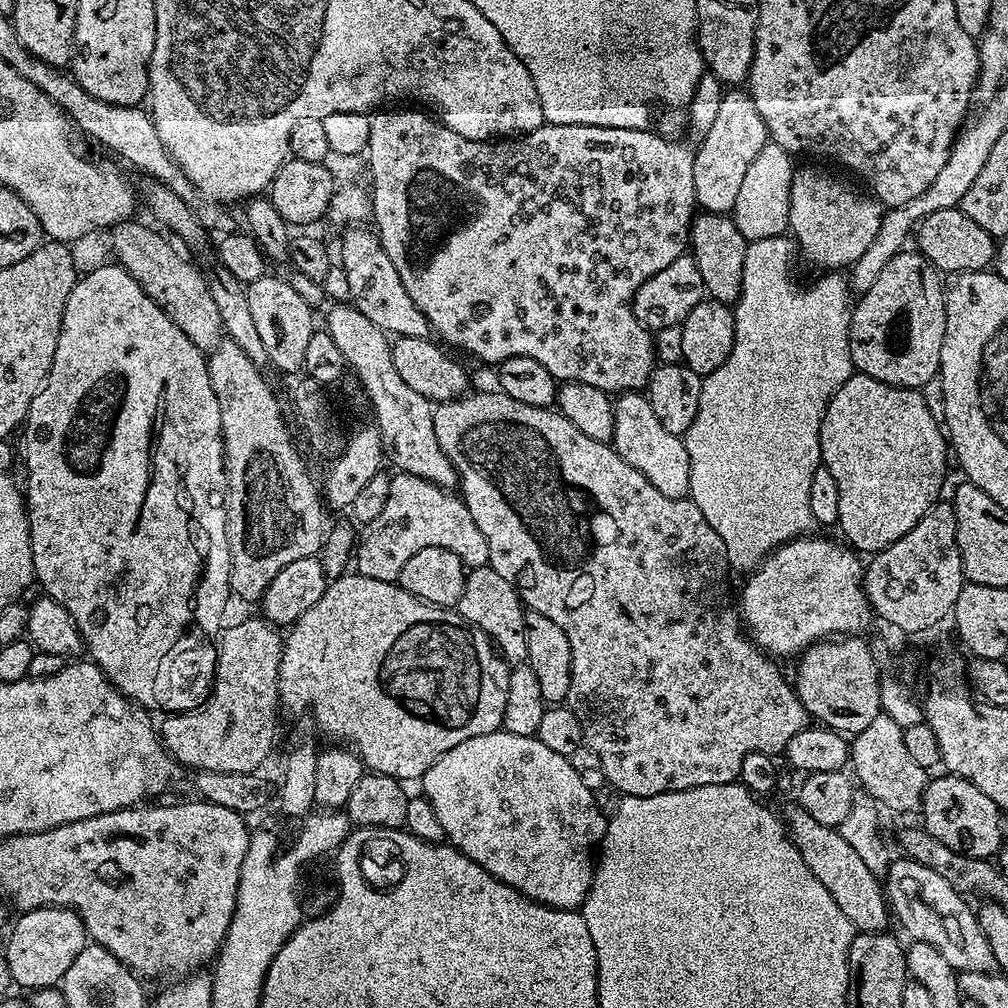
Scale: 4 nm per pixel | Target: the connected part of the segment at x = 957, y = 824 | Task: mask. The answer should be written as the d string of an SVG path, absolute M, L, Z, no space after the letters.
M951 774L943 775L937 780L929 779L924 785L924 794L920 798L918 809L919 815L924 815L924 831L938 838L942 846L950 846L950 850L958 854L966 854L979 860L995 857L1006 840L1000 829L1000 809L969 780Z

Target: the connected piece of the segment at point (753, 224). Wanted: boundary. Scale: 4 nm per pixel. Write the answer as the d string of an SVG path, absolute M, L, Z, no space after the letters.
M769 142L750 162L742 187L738 190L738 202L734 202L730 213L732 221L744 239L751 242L762 238L783 236L789 231L790 186L794 171L793 157L782 146Z

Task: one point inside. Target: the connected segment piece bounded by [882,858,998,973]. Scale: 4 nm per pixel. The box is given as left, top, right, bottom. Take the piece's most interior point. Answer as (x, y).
(925, 904)

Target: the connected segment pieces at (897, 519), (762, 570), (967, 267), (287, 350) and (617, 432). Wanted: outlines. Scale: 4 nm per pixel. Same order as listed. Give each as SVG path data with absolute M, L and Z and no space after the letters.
M854 374L832 395L826 406L820 427L820 458L823 467L830 470L834 482L838 482L838 518L840 519L838 531L845 536L843 539L857 553L875 554L887 548L888 545L898 542L898 538L902 538L902 534L910 534L910 530L914 530L914 526L918 526L918 522L924 517L926 510L930 510L933 504L941 499L940 491L944 488L944 475L948 472L948 460L950 464L950 444L946 439L946 432L941 421L936 420L934 414L930 414L930 406L926 406L923 391L914 388L896 388L892 384L883 384L869 376Z
M816 535L801 536L799 540L775 548L760 567L752 569L745 579L749 580L745 582L740 596L738 592L738 611L747 635L761 652L773 658L795 657L817 640L833 634L864 634L868 623L874 620L868 595L864 593L865 565L861 557L843 543L835 544L832 540L823 540Z
M960 207L937 210L920 221L914 229L914 244L920 255L925 256L941 274L983 272L995 261L998 247L994 237L986 234L978 222L966 218Z
M265 274L253 284L247 285L247 289L250 314L262 338L262 346L266 346L271 367L276 367L280 372L299 373L304 366L310 334L314 331L314 309L279 275Z
M640 392L619 393L615 397L612 409L614 410L614 434L610 443L619 456L626 462L630 462L630 466L634 466L634 470L638 470L638 474L642 474L646 482L650 482L650 486L666 494L666 498L685 499L690 493L690 454L686 454L683 439L670 434L670 430L666 430L666 426L658 422L658 414L654 414L654 406L650 406L647 395Z

